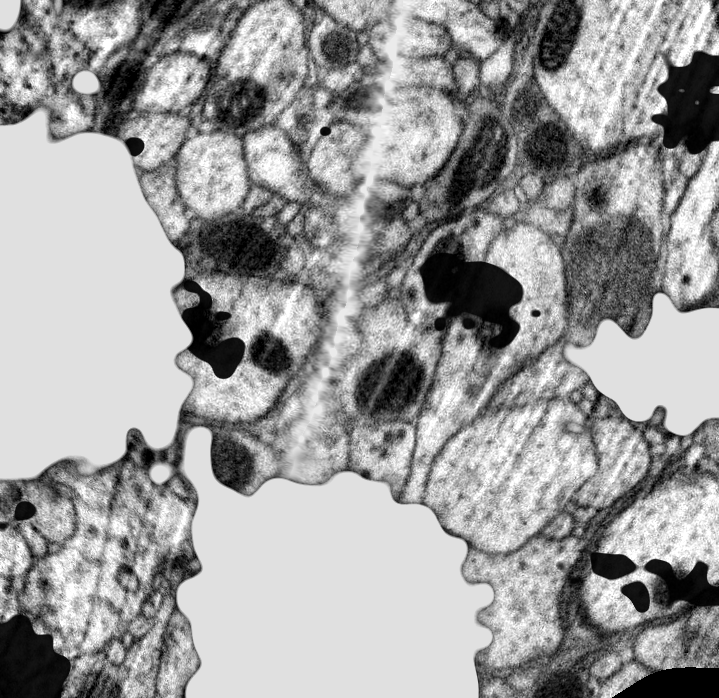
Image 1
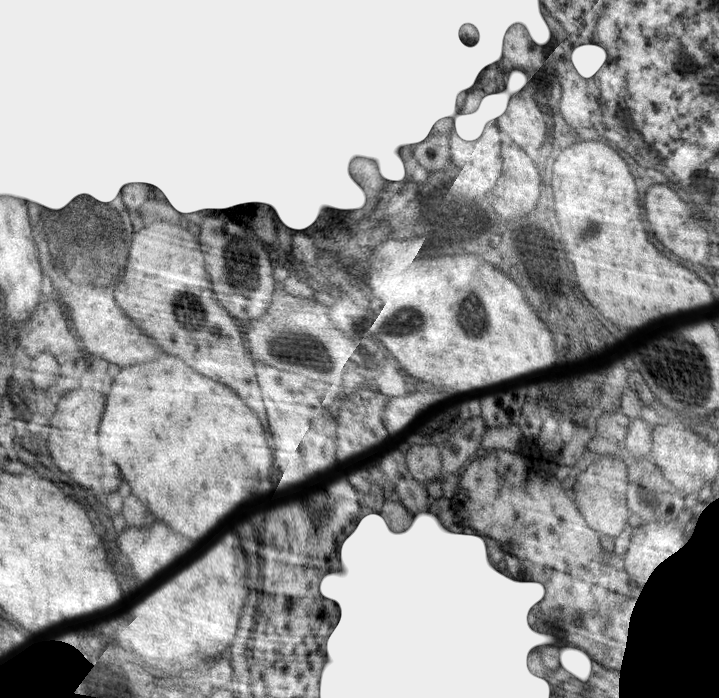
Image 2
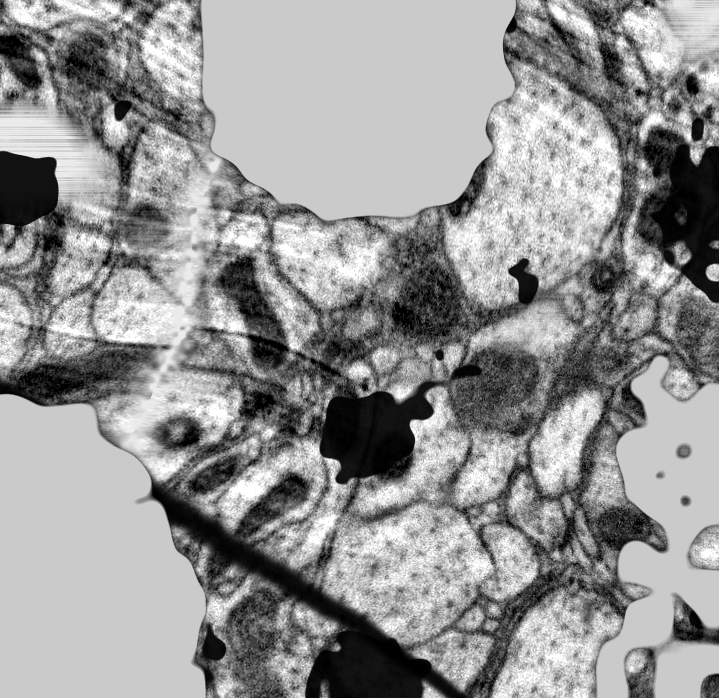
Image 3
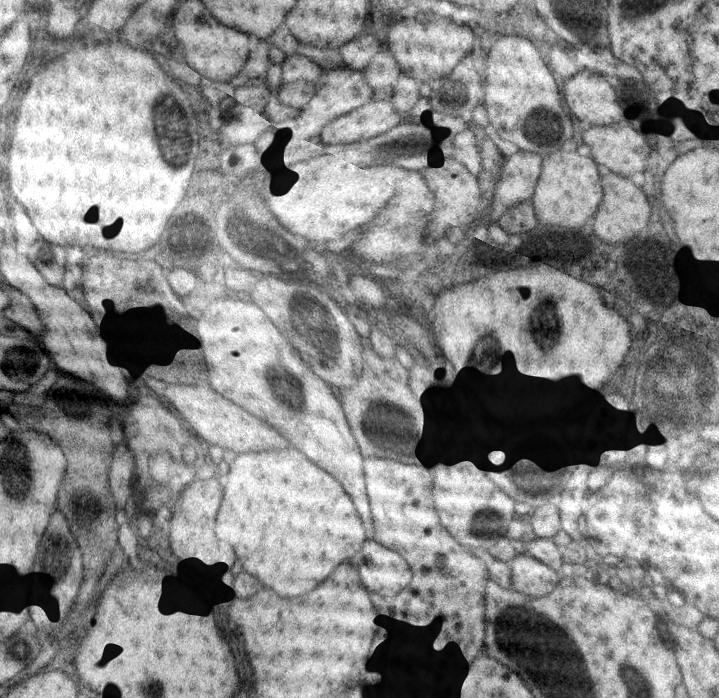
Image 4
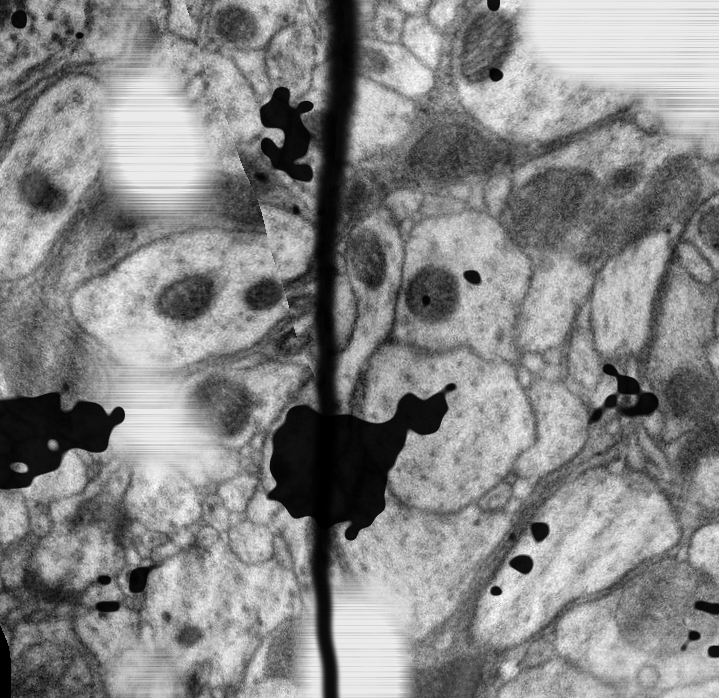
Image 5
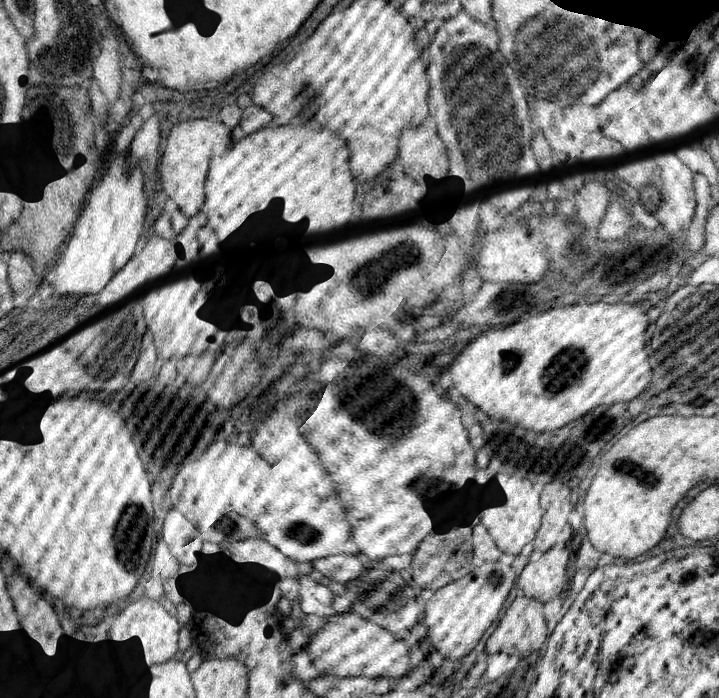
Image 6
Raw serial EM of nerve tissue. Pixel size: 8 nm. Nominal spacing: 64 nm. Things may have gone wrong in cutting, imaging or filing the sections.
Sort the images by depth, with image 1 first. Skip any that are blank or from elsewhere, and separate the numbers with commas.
1, 4, 2, 3, 5, 6

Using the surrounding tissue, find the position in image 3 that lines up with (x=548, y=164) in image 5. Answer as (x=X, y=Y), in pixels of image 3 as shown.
(x=494, y=339)

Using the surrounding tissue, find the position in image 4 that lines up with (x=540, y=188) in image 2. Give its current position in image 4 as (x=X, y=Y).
(x=649, y=204)

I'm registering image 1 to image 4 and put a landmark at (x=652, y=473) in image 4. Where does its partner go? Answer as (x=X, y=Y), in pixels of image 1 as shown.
(x=109, y=482)

